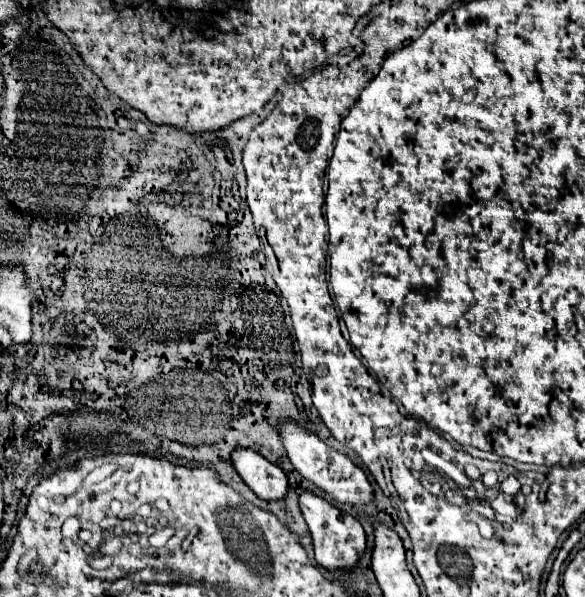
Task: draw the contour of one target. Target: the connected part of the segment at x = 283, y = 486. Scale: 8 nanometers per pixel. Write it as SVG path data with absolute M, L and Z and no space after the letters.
M238 447L232 451L232 465L236 473L244 479L244 483L266 501L282 499L288 491L288 479L284 471L264 459L258 451L248 447Z

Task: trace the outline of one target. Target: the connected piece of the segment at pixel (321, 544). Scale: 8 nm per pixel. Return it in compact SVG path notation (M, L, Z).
M310 491L300 493L300 511L310 527L318 565L326 567L328 571L336 571L336 569L350 569L358 563L360 555L366 549L366 535L364 535L362 525L358 523L358 519L354 519L350 513L340 511L338 507L334 507L332 503L328 503L326 499L322 499Z

